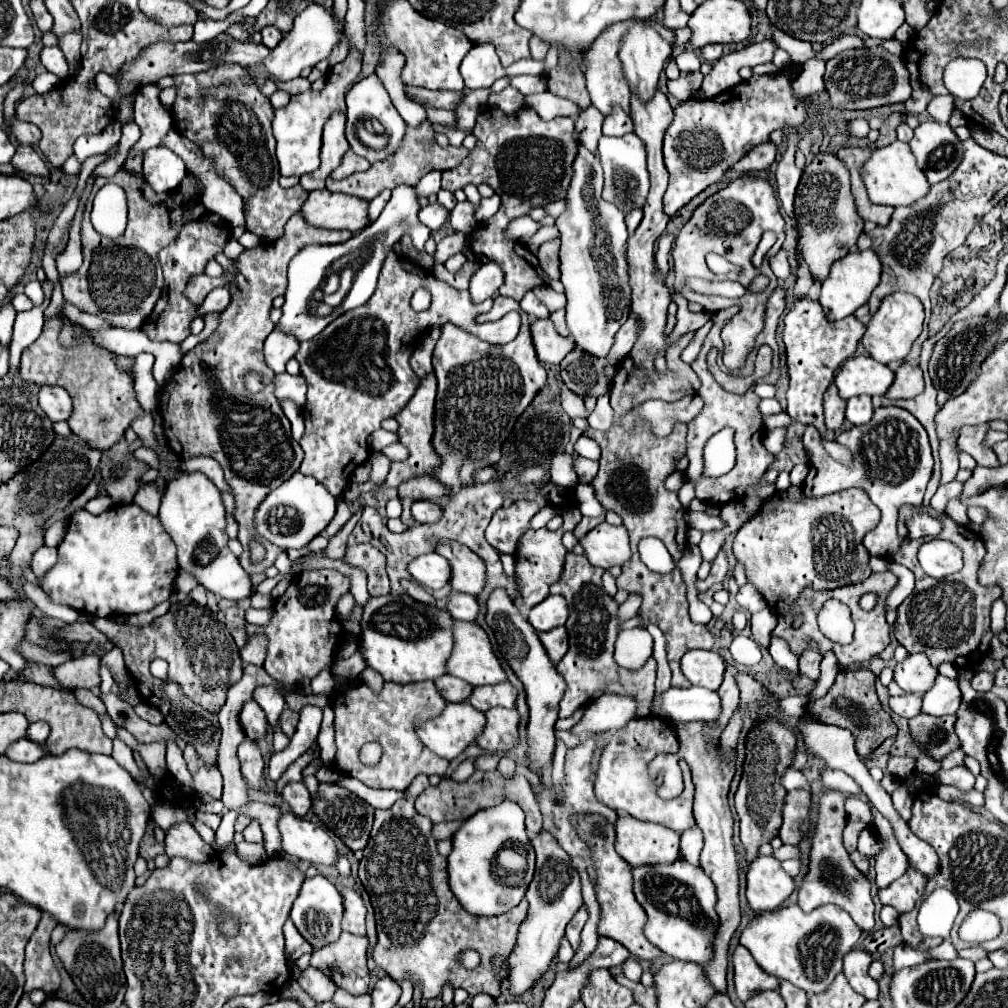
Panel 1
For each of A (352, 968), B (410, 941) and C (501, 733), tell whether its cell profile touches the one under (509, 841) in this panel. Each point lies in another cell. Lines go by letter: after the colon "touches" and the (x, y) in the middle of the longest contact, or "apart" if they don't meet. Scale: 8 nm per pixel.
A: apart
B: touches (463, 906)
C: apart

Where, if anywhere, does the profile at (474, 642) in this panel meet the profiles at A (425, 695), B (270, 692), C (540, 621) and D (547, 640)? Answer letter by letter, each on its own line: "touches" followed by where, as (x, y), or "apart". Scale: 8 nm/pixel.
A: apart
B: apart
C: apart
D: apart

